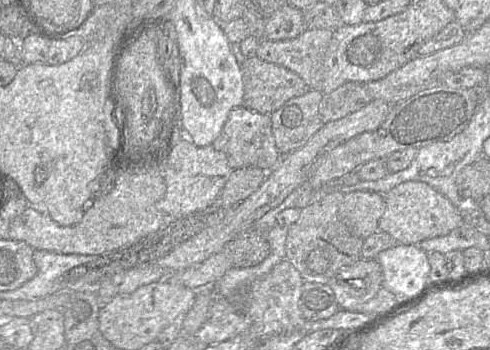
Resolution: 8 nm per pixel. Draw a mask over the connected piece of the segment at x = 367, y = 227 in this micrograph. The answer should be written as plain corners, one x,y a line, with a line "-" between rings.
370,190
345,193
339,207
339,215
351,233
365,239
379,226
385,211
384,195

